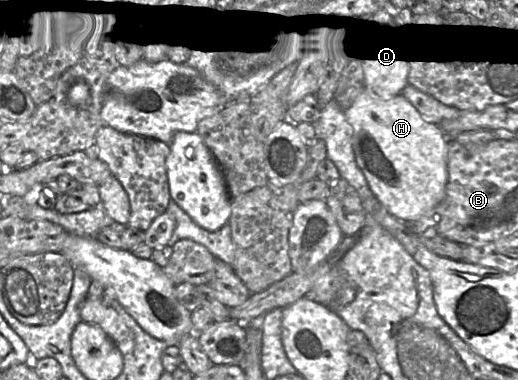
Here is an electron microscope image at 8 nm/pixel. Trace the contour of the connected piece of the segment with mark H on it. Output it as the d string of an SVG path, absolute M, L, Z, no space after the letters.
M364 89L344 113L352 127L356 163L370 190L390 214L402 221L417 220L442 202L448 180L449 139L438 125L427 122L402 94L389 100L380 100L370 96Z

